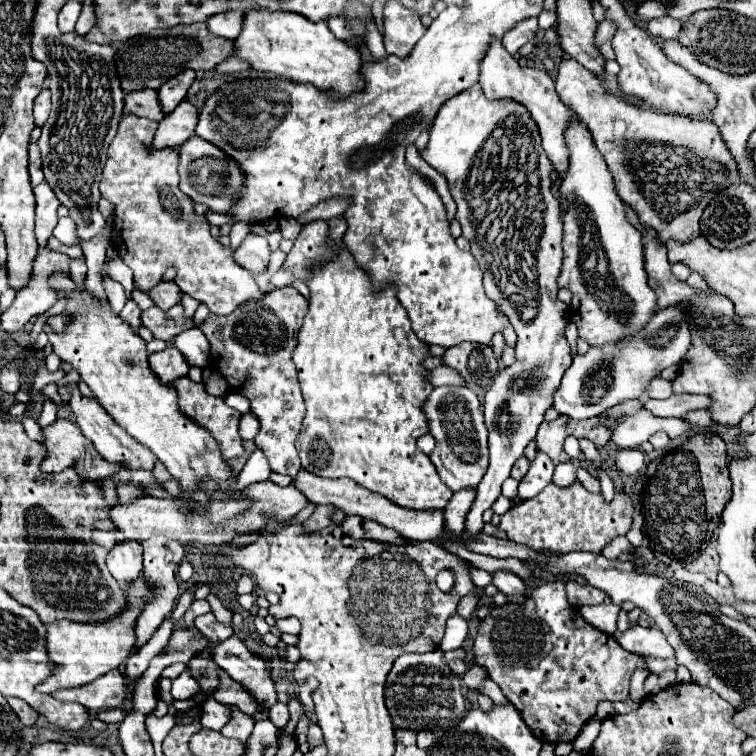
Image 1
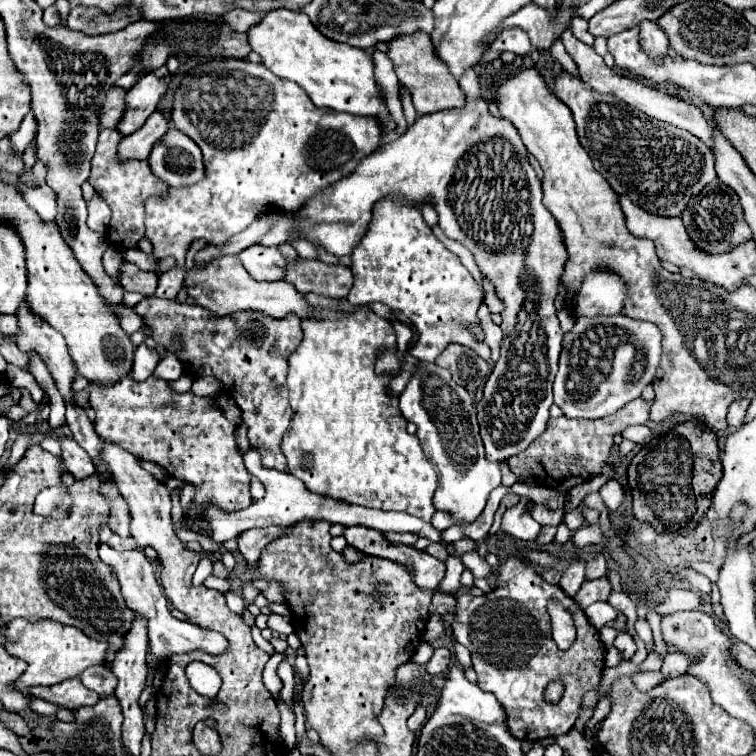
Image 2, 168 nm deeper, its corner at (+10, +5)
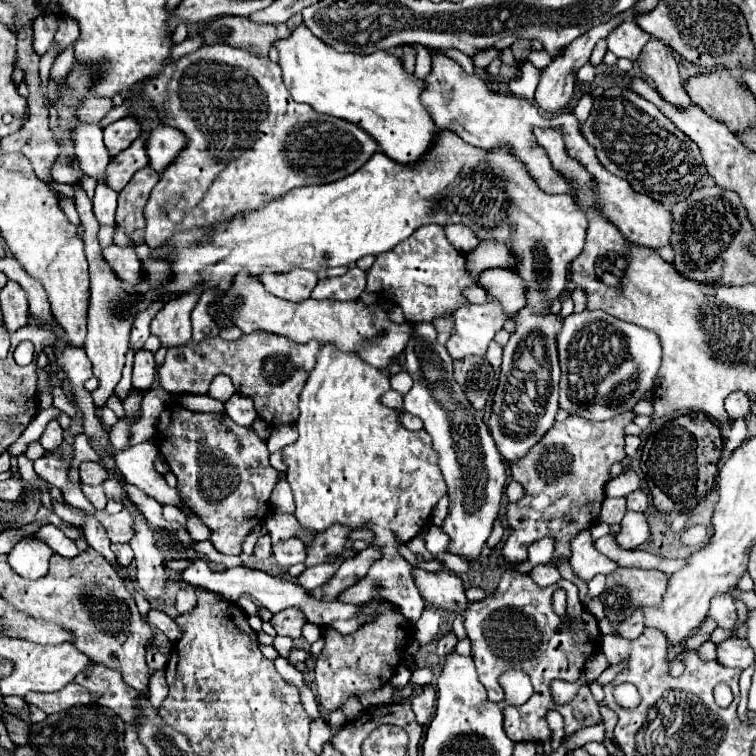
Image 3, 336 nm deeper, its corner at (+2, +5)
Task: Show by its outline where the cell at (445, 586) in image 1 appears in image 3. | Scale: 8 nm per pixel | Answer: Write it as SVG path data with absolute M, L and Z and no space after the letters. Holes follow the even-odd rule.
M414 568L414 578L416 578L422 598L430 606L464 614L464 626L472 642L472 656L478 668L478 678L484 684L490 702L504 700L504 692L498 684L498 678L508 668L520 668L530 676L532 686L534 686L532 698L524 706L504 708L504 732L512 742L546 742L552 734L546 724L546 712L550 708L558 710L564 716L566 734L574 734L580 728L596 726L602 722L602 716L598 712L600 706L590 694L588 686L582 686L576 692L574 700L564 706L556 706L556 702L552 700L552 692L550 692L550 684L554 680L576 682L588 656L600 650L602 634L598 630L598 622L588 610L584 610L578 598L578 588L572 582L560 580L552 586L540 588L530 578L530 574L514 574L514 568L508 568L494 594L486 596L482 602L470 604L466 600L460 578L452 572L446 572L446 570L426 572L420 568ZM558 588L568 592L570 628L552 608L552 594Z

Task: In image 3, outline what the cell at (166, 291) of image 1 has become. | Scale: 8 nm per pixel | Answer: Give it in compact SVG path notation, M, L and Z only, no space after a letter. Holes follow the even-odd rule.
M116 244L108 246L102 250L102 256L106 264L112 268L112 272L126 284L138 286L142 282L142 272L140 272L140 260L134 252L134 248L120 248Z

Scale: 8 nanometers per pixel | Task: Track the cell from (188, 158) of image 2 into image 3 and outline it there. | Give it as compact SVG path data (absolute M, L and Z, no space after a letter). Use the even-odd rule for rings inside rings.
M156 126L146 136L146 154L150 160L150 166L156 172L162 172L184 148L186 138L176 128L168 126Z

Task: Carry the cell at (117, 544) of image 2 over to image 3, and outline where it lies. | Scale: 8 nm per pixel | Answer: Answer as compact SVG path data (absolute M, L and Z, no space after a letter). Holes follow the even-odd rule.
M112 544L112 550L114 550L116 560L118 560L120 566L126 566L128 568L132 564L134 552L132 552L132 548L128 544Z

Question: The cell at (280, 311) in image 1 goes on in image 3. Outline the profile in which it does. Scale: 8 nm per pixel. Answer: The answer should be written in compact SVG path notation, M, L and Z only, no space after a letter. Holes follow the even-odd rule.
M270 332L244 334L234 342L222 338L206 338L204 342L188 342L180 348L170 348L166 362L158 368L158 384L168 394L208 394L208 386L216 374L232 378L234 388L252 398L256 412L270 426L294 424L298 416L298 396L308 380L308 372L316 364L320 344L310 340L308 344L294 344L284 336Z

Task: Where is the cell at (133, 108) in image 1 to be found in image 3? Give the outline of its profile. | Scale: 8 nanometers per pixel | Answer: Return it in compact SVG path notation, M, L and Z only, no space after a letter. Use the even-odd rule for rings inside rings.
M86 96L76 108L76 118L80 118L80 122L98 124L106 116L106 112L110 112L110 110L112 110L112 100L110 98Z

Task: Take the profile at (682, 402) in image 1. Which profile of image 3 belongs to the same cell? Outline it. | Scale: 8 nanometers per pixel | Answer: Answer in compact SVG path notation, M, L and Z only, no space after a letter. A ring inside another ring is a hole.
M624 412L606 422L588 422L580 416L568 416L564 422L556 422L524 458L510 464L510 476L524 486L524 496L508 504L506 510L512 532L504 542L502 558L508 566L526 562L528 546L546 536L554 540L550 564L556 566L560 560L570 560L572 536L598 522L604 486L610 480L610 468L624 458L624 426L632 420L632 412Z

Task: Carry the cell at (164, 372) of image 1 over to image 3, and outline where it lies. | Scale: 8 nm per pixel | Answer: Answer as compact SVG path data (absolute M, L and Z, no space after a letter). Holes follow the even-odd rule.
M138 350L134 356L134 372L132 372L132 386L138 390L148 390L156 380L156 364L154 354L146 350Z

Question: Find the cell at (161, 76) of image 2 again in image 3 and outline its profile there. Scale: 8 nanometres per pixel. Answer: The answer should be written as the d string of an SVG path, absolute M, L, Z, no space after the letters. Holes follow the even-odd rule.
M126 116L104 128L104 146L108 148L110 156L126 150L136 138L140 138L140 124L132 116Z

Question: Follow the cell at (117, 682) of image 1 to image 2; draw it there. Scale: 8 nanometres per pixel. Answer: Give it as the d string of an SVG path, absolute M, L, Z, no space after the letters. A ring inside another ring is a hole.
M70 678L60 684L54 684L54 686L32 686L32 688L28 688L28 694L30 692L36 698L60 704L64 708L92 706L100 700L100 696L96 696L96 692L92 692L90 688L86 688L80 682L80 678Z

